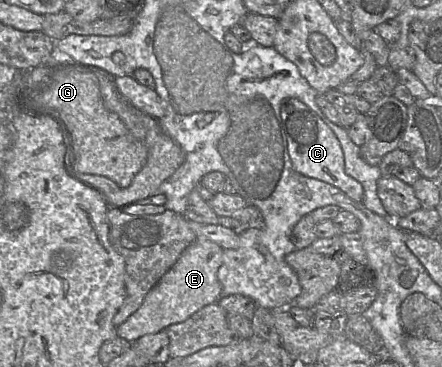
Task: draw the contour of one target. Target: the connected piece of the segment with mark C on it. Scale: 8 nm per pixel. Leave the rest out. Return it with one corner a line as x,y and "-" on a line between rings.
293,97
286,98
281,102
280,116
282,131
287,141
288,154
293,167
307,177
318,179
339,188
353,200
362,203
363,186
346,174
344,154
340,142
323,119
304,102

